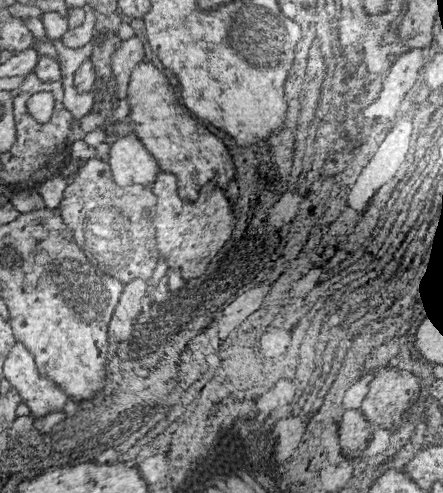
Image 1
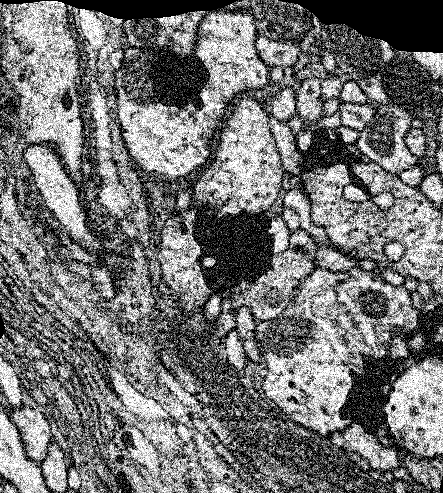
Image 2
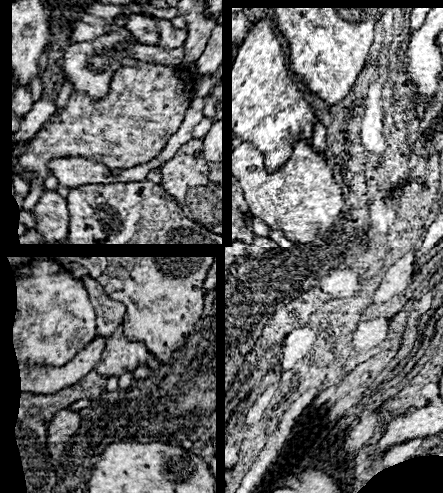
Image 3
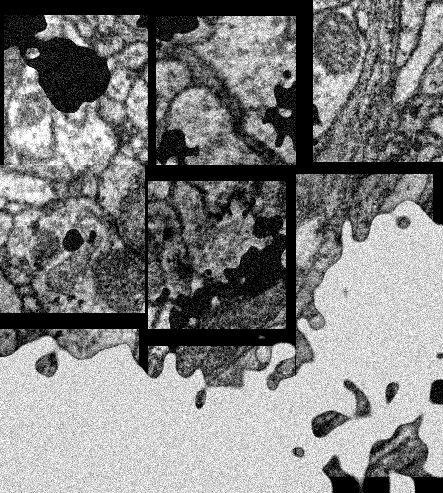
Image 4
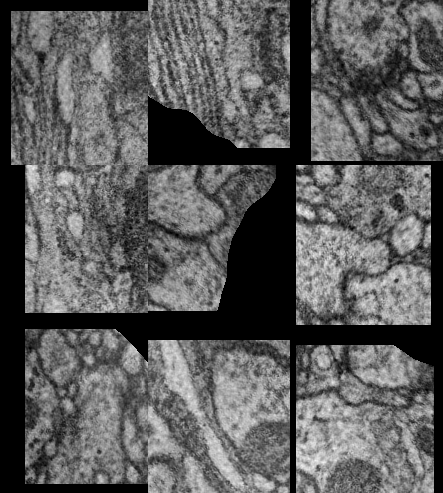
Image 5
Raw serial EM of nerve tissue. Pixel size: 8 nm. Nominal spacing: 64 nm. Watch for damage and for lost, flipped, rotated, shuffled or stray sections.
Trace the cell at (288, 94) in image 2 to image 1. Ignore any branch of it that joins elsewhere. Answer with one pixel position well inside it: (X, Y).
(129, 53)

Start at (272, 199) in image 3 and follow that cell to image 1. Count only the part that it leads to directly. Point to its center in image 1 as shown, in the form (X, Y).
(194, 234)

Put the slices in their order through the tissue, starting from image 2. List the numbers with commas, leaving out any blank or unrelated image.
2, 5, 3, 4, 1

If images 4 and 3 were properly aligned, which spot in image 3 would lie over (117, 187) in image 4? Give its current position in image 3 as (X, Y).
(180, 179)

